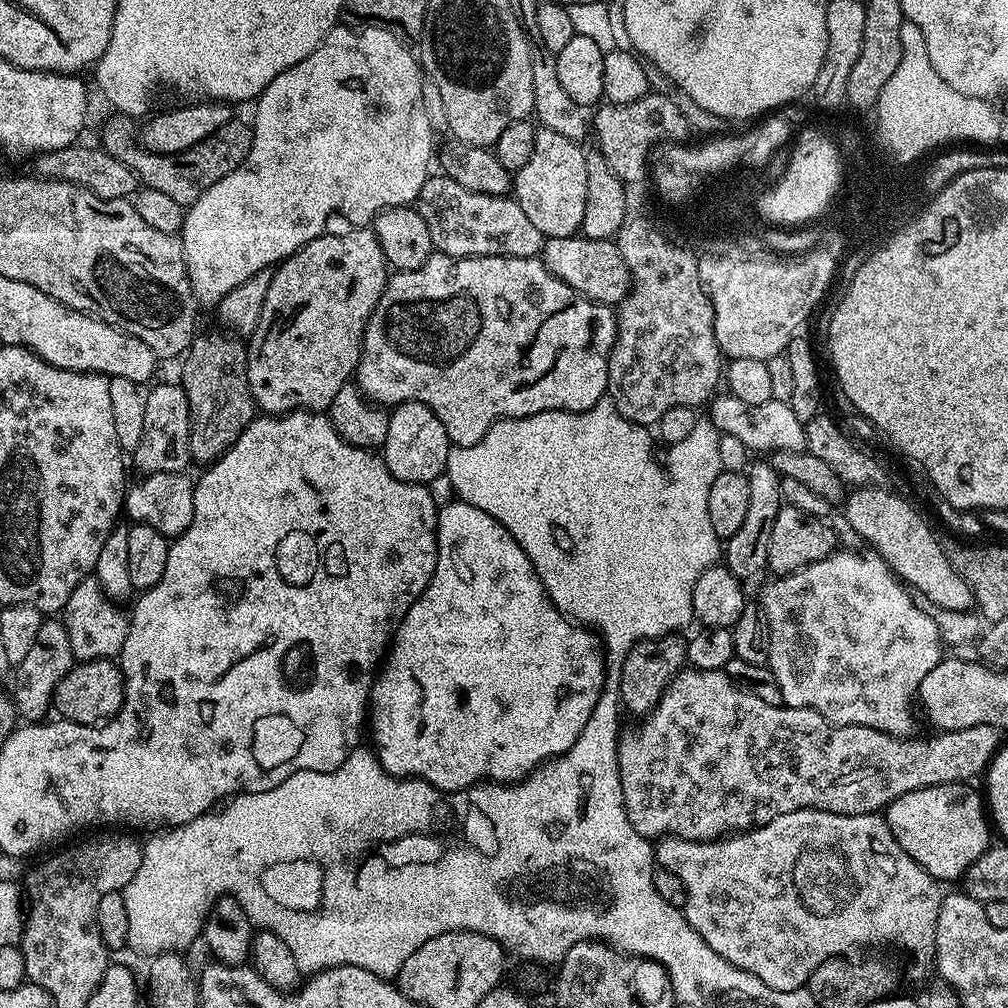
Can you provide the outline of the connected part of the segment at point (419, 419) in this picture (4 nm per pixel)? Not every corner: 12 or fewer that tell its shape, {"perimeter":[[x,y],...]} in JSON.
{"perimeter":[[428,406],[391,409],[382,455],[392,476],[425,485],[452,445]]}

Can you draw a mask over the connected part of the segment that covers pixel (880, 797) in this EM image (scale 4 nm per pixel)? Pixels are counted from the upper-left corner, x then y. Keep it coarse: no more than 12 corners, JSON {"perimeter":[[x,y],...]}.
{"perimeter":[[692,667],[692,736],[616,746],[641,838],[876,814],[971,781],[989,724],[891,736]]}

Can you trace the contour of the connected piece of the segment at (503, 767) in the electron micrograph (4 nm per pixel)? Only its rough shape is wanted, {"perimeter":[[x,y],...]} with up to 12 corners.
{"perimeter":[[486,510],[372,682],[371,747],[439,792],[519,782],[604,689]]}

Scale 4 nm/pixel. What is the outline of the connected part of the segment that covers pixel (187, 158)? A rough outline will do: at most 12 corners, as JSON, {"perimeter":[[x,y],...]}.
{"perimeter":[[112,114],[103,151],[145,189],[190,206],[244,162],[251,127],[233,118],[190,150],[163,156]]}

